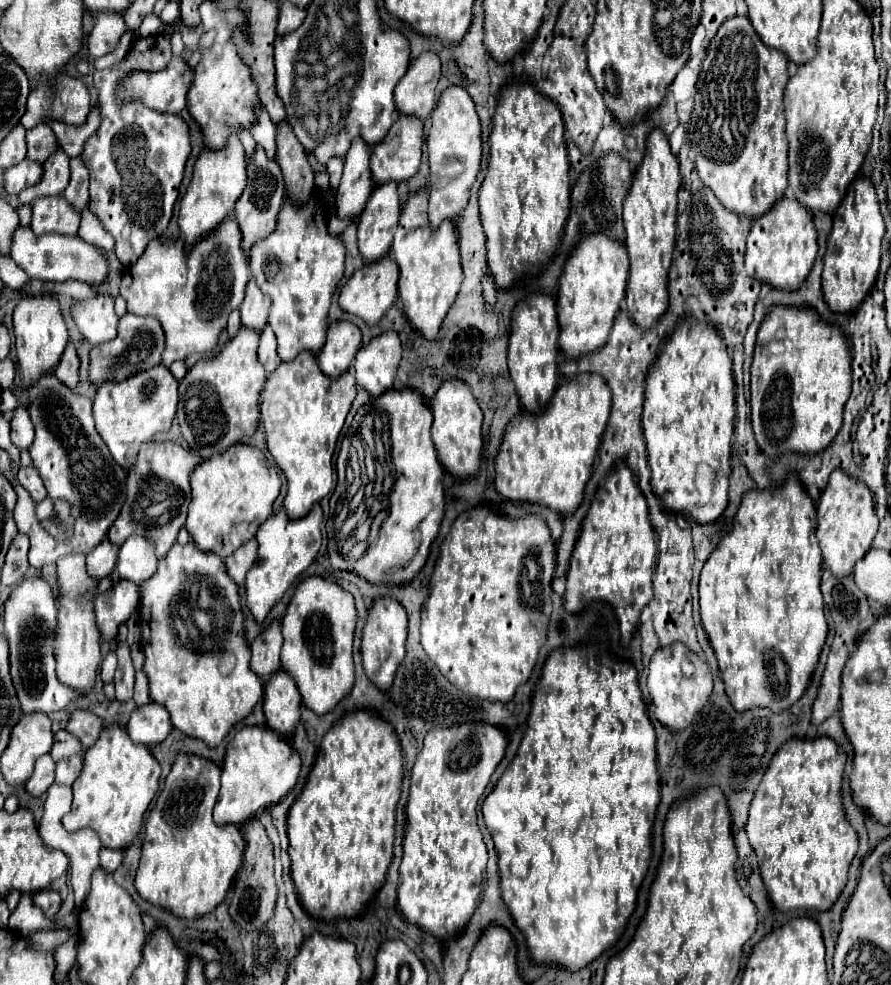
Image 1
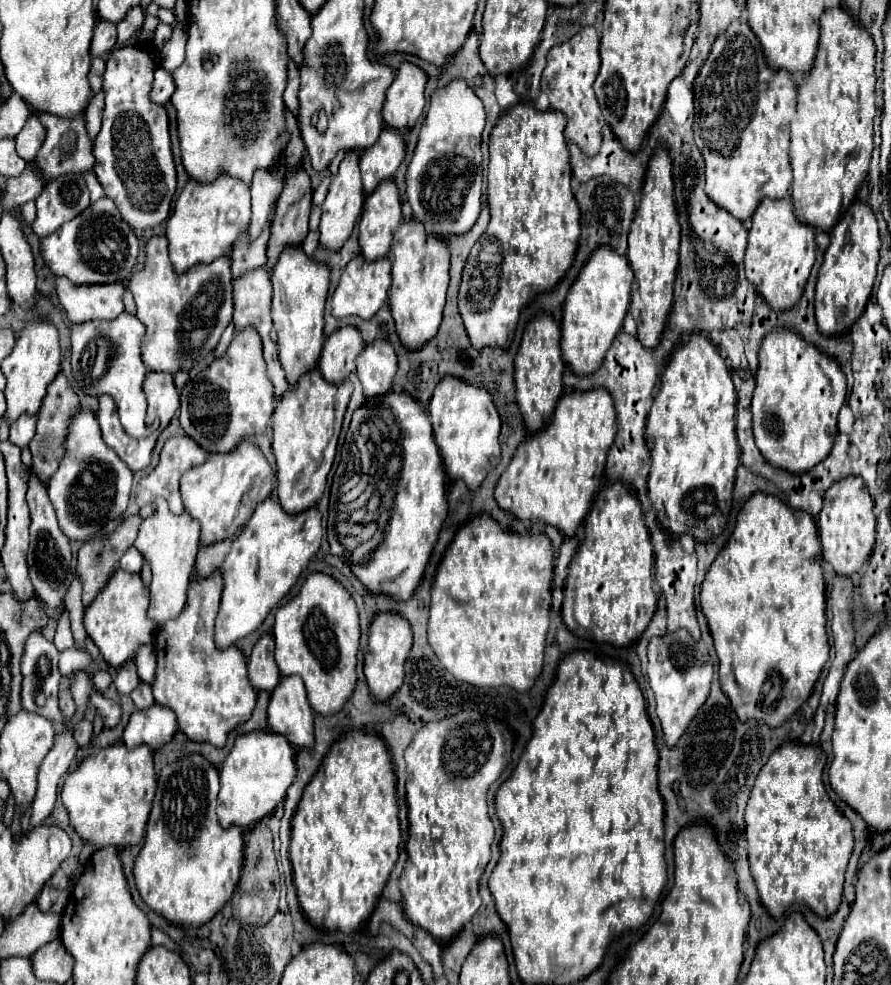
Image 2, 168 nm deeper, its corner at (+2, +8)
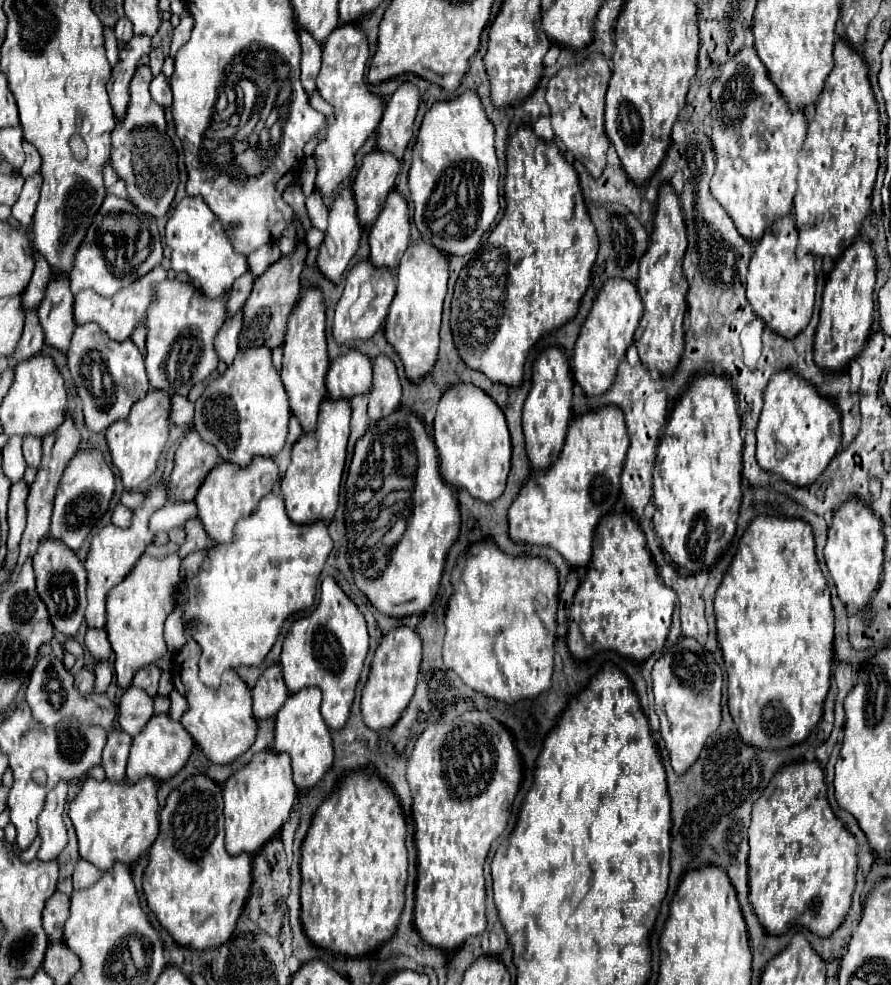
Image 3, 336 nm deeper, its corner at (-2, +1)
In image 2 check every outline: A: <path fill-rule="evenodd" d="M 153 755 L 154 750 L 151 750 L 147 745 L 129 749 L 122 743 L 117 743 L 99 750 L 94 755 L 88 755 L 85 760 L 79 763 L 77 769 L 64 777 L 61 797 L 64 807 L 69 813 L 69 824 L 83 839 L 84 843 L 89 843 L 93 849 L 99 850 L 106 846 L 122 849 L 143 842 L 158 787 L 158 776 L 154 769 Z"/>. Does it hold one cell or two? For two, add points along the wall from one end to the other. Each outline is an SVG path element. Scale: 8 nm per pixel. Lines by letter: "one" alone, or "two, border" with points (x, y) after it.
A: one

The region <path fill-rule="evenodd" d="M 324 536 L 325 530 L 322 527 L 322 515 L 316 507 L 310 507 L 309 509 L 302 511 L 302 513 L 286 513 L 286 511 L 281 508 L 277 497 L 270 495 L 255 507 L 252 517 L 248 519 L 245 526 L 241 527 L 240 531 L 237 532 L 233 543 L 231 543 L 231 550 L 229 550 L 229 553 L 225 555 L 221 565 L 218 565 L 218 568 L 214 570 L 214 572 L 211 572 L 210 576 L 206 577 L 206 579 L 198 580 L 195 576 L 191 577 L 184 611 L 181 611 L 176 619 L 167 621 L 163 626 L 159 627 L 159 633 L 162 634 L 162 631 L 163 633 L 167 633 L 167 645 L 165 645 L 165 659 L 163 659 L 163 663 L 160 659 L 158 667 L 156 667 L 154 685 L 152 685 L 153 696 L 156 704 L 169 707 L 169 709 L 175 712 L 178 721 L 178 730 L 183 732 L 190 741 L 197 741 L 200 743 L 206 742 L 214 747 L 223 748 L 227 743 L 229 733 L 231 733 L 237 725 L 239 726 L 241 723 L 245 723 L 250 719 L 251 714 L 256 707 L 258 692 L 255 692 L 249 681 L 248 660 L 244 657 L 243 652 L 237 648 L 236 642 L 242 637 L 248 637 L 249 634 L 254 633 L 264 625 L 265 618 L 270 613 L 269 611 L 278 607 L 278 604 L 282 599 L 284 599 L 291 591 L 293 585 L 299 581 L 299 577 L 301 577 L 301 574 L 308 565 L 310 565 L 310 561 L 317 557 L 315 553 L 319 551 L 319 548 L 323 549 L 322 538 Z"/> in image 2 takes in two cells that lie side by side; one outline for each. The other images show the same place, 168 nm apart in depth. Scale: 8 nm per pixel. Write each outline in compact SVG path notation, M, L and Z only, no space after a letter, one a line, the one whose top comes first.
M273 495L255 507L252 517L237 532L231 550L217 568L222 578L222 593L214 628L216 649L236 646L239 639L264 625L269 611L278 607L310 561L317 557L315 553L323 549L324 536L322 515L316 507L302 513L286 513Z
M218 570L210 573L206 579L198 580L191 577L187 601L184 611L176 619L165 622L159 627L159 633L167 633L165 645L165 659L160 659L156 667L153 696L156 704L164 705L175 712L178 721L178 730L183 732L190 741L209 743L214 747L223 748L227 743L229 733L237 725L247 722L258 699L248 677L248 660L237 646L228 649L216 649L214 642L215 619L219 609L222 593L222 578Z

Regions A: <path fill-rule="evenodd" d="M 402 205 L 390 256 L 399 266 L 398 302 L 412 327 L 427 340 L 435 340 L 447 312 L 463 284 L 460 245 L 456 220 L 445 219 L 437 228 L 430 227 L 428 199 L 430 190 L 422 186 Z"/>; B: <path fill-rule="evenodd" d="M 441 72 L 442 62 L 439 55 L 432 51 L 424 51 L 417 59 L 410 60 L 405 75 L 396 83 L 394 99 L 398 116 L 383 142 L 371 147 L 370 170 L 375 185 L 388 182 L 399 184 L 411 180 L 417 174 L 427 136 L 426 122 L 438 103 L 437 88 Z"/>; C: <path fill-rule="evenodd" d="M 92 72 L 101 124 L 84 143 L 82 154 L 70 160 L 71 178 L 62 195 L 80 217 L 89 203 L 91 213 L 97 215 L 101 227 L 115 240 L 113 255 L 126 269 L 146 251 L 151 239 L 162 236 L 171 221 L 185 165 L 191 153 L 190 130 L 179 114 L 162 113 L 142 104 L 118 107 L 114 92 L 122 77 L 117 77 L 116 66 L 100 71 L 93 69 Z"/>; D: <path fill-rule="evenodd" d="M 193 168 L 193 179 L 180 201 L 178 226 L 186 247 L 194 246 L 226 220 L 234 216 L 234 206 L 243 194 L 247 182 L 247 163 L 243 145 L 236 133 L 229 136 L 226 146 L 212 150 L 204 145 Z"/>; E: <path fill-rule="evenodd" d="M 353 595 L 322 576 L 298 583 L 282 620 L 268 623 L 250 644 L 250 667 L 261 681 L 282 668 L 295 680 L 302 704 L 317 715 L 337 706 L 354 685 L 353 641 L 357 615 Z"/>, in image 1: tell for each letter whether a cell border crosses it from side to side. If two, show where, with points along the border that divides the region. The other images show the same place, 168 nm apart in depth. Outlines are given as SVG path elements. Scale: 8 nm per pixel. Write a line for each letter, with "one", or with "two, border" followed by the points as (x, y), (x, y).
A: one
B: two, border (398, 114), (416, 115), (425, 122)
C: two, border (80, 155), (82, 162), (86, 166), (89, 179), (89, 202)
D: one
E: two, border (282, 620), (280, 622), (282, 642), (279, 651), (279, 664), (281, 667)

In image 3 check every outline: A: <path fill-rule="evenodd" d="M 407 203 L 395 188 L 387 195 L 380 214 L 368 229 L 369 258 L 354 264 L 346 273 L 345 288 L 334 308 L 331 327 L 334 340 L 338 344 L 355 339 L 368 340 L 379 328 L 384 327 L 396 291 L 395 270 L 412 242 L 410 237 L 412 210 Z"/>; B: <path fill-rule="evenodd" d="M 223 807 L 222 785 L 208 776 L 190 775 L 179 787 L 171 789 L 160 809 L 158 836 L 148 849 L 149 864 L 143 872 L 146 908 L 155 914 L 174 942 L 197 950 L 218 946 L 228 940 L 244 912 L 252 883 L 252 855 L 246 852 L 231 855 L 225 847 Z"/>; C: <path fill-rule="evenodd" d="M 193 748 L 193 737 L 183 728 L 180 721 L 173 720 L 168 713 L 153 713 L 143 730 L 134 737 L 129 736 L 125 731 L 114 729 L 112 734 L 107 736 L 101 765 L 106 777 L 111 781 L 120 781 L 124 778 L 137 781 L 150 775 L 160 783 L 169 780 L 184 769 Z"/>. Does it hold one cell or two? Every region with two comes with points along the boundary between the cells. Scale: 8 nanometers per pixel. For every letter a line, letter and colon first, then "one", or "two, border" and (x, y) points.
A: two, border (369, 258), (374, 265), (387, 267), (394, 272)
B: one
C: two, border (132, 737), (125, 766), (125, 777)

